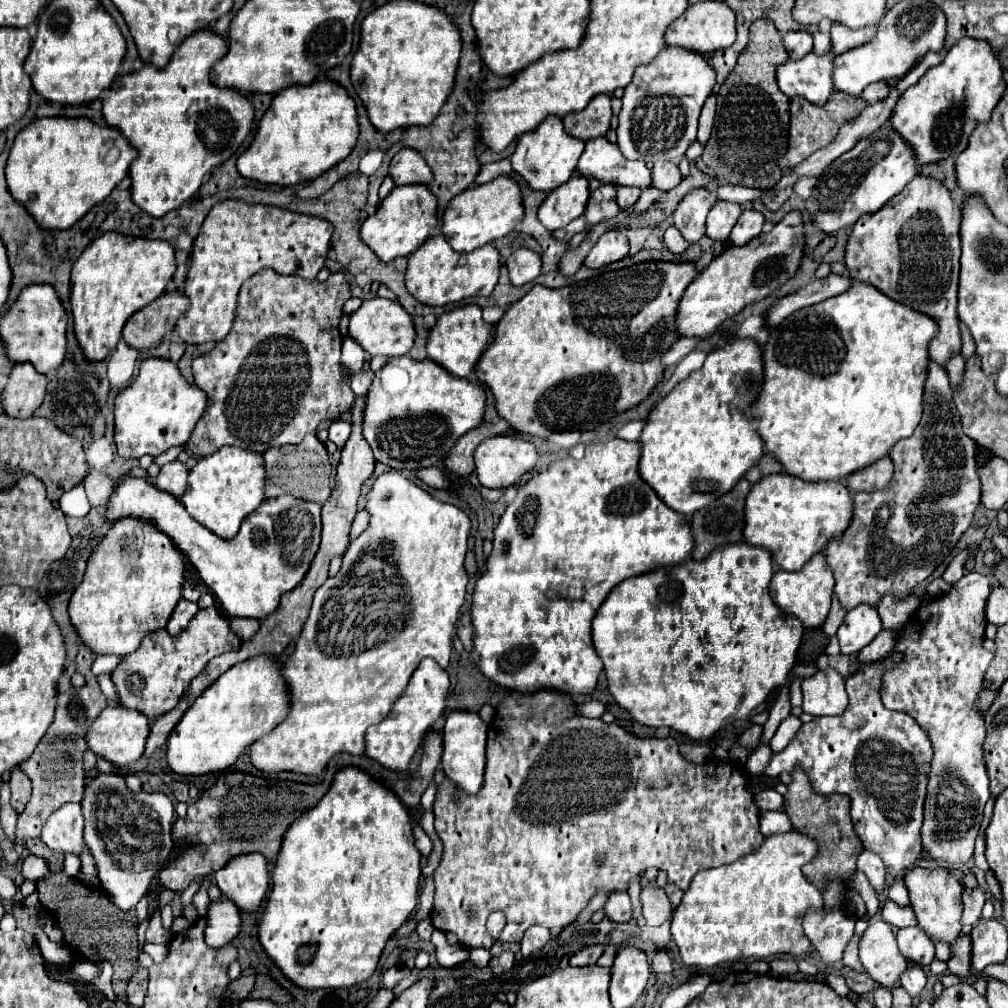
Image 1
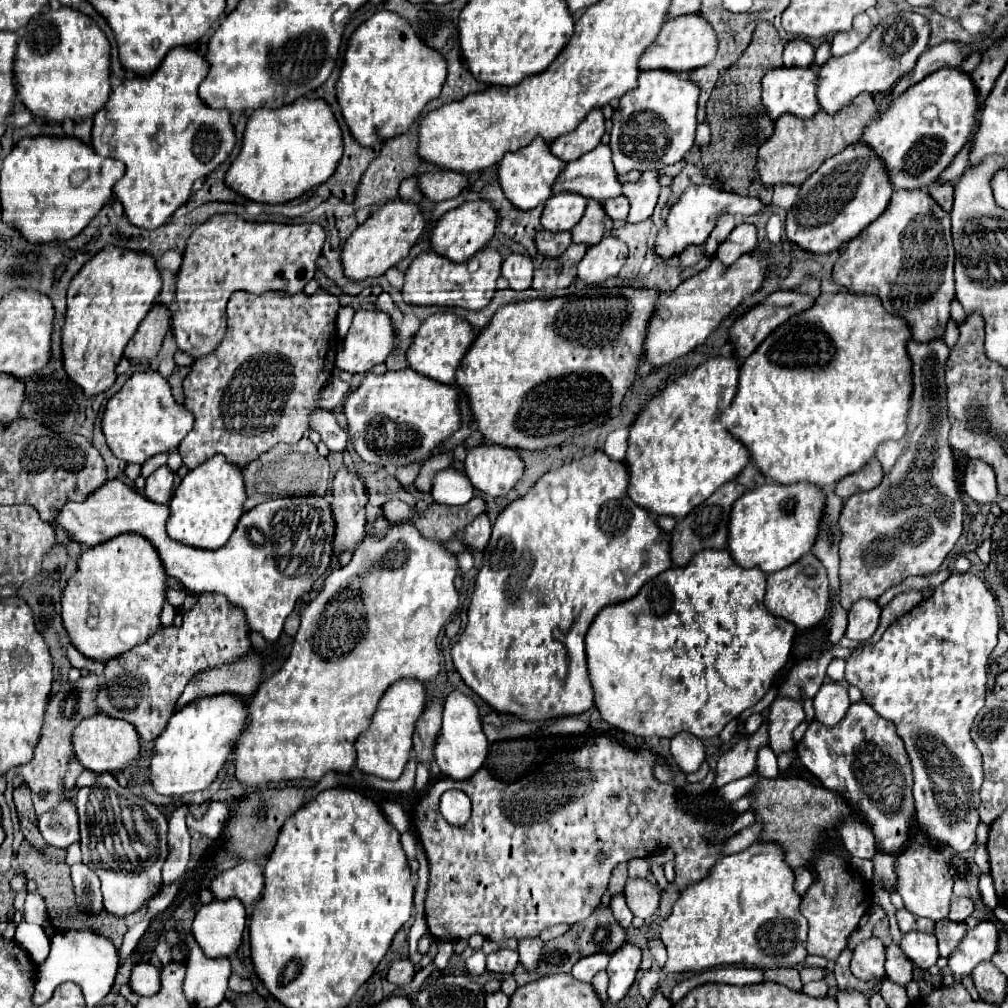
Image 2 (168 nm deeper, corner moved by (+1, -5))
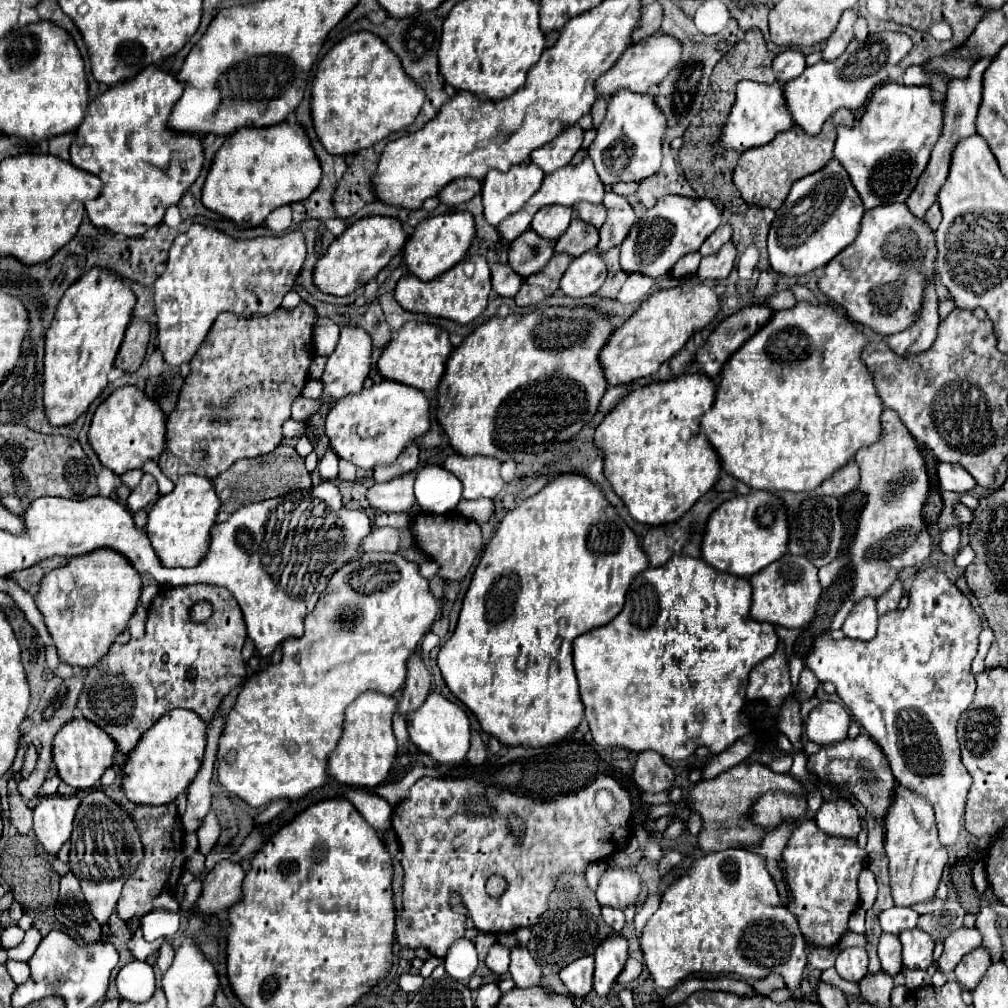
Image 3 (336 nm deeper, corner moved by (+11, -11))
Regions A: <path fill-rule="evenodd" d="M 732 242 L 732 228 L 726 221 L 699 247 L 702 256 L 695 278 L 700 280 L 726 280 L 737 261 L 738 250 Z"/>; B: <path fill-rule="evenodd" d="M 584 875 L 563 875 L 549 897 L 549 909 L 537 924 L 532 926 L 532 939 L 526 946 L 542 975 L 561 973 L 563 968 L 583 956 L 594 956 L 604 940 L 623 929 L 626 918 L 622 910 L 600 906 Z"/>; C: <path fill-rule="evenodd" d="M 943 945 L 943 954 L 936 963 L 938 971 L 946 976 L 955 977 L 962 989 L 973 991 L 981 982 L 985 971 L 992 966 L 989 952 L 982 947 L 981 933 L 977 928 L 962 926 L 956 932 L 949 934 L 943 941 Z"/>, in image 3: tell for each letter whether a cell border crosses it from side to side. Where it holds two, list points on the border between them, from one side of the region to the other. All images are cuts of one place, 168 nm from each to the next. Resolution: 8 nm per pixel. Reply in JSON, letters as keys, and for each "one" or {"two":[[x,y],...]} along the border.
{"A":{"two":[[731,241],[726,242],[715,253],[702,257]]},"B":{"two":[[601,907],[599,910],[602,919],[614,932]]},"C":{"two":[[981,947],[979,946],[970,951],[954,968],[953,975]]}}

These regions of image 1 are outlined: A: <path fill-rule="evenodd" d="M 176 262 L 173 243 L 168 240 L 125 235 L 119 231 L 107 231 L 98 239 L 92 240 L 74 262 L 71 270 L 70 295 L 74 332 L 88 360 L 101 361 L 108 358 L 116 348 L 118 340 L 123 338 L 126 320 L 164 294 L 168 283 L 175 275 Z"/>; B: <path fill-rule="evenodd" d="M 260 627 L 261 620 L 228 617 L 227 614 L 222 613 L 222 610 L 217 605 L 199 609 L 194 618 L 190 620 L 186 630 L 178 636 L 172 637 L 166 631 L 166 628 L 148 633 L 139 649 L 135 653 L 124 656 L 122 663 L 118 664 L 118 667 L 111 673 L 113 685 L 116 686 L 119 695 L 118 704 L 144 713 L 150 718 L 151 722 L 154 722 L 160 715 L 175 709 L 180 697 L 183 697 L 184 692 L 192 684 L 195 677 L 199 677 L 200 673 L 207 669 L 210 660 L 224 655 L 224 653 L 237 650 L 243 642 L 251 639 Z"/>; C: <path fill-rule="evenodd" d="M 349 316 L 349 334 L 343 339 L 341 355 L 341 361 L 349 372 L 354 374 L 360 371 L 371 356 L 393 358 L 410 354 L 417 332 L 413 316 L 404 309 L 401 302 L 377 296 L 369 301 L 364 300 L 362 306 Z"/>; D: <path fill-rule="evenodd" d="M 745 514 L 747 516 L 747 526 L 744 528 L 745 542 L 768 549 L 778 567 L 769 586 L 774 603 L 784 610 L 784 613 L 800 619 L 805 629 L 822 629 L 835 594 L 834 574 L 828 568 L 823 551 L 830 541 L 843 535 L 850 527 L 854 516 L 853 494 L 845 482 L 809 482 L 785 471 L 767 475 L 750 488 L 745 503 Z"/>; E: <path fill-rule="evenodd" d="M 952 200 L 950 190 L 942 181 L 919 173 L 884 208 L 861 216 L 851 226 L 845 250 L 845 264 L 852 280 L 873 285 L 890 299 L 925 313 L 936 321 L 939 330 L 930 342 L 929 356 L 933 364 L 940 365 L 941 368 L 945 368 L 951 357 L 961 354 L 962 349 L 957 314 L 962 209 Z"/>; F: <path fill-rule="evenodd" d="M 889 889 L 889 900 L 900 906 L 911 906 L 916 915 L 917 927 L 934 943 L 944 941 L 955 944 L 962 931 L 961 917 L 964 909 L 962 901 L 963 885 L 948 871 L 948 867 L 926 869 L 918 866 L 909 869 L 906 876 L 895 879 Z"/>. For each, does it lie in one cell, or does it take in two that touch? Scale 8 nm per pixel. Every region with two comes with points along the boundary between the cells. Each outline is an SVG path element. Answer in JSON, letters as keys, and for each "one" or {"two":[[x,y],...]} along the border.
{"A":"one","B":{"two":[[228,617],[229,627],[242,642]]},"C":{"two":[[348,334],[363,348],[368,356]]},"D":{"two":[[822,553],[817,552],[814,554],[798,570],[790,571],[777,568]]},"E":"one","F":{"two":[[903,878],[907,892],[910,905]]}}

